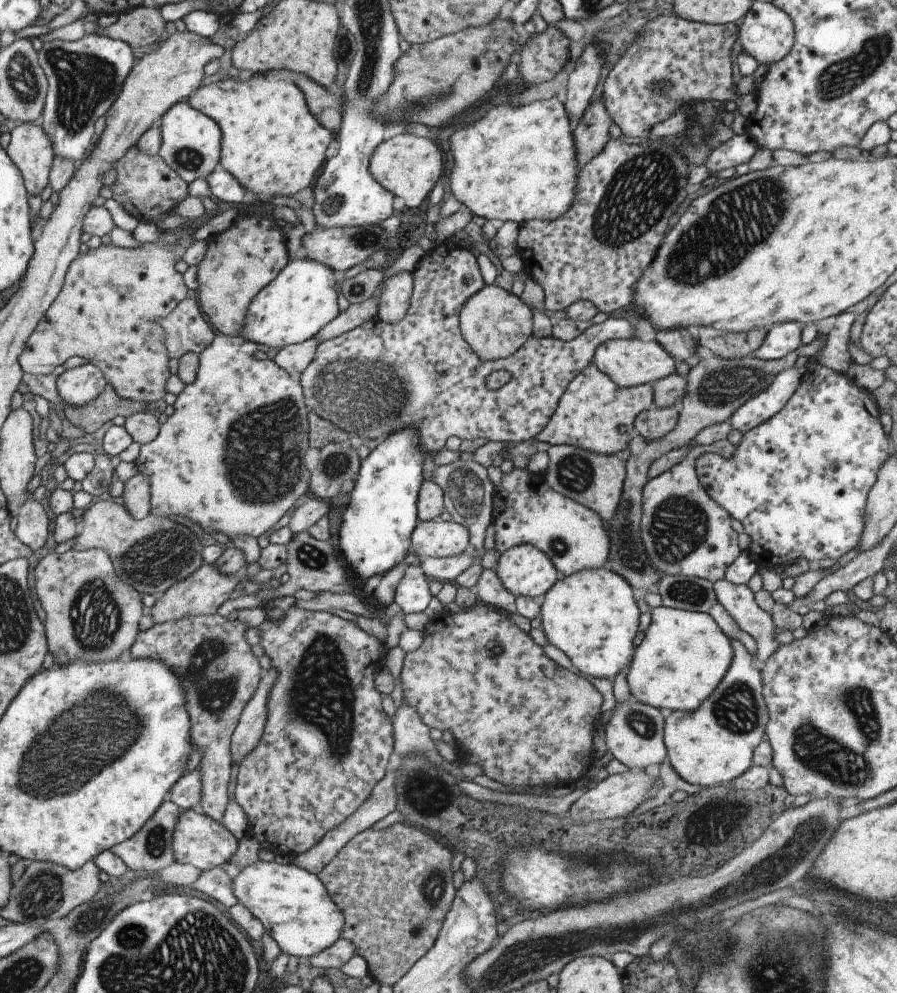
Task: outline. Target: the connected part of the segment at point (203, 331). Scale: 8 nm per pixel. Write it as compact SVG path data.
M184 298L161 319L167 358L177 360L185 353L198 353L213 342L215 331L193 298Z

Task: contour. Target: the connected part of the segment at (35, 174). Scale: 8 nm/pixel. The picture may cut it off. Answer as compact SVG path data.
M23 122L10 126L7 156L19 170L29 196L37 196L47 186L53 150L39 123Z

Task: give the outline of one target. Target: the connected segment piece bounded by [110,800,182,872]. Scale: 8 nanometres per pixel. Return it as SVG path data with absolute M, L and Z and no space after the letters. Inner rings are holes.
M171 801L161 802L161 806L157 808L151 818L127 840L112 846L110 851L123 861L126 868L129 868L132 872L157 872L161 868L171 866L174 862L173 849L171 846L171 832L173 832L173 826L182 809L177 808Z

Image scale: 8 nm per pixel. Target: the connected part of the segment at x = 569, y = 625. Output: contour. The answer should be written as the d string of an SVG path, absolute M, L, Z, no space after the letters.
M604 567L581 570L558 578L539 603L538 618L547 642L561 650L579 674L613 679L629 664L640 613L625 578Z

